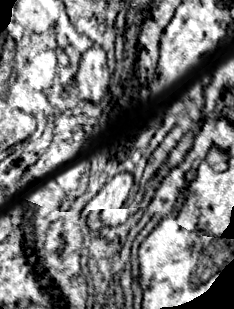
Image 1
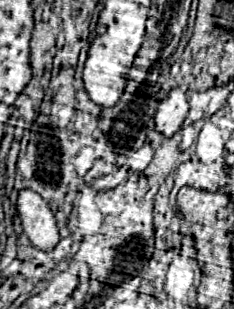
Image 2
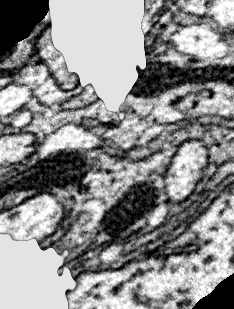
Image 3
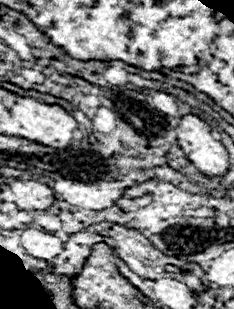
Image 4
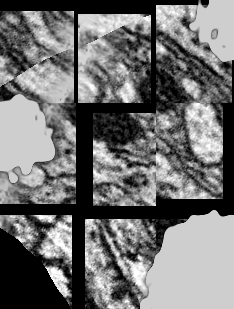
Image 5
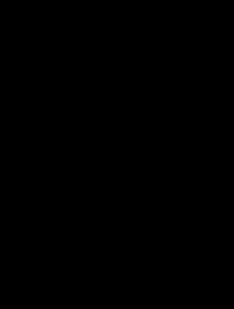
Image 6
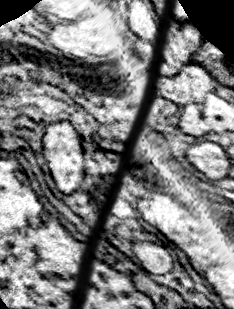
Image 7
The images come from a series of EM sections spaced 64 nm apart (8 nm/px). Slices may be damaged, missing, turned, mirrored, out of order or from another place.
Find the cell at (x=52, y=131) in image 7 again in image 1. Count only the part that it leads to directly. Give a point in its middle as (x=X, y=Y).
(x=114, y=195)

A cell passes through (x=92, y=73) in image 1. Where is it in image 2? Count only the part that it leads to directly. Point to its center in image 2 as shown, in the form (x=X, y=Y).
(x=172, y=111)

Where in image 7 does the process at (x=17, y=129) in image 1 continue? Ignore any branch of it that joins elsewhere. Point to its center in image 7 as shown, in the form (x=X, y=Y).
(x=173, y=45)

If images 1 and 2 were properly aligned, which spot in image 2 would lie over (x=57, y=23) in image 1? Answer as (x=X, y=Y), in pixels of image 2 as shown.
(x=222, y=100)

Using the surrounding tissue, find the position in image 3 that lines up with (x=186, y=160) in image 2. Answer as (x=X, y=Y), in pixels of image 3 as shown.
(x=41, y=106)

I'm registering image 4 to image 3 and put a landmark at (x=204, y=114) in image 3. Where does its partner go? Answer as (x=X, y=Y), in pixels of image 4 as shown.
(x=230, y=194)

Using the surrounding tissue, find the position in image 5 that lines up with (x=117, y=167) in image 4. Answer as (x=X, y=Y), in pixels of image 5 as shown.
(x=145, y=136)

